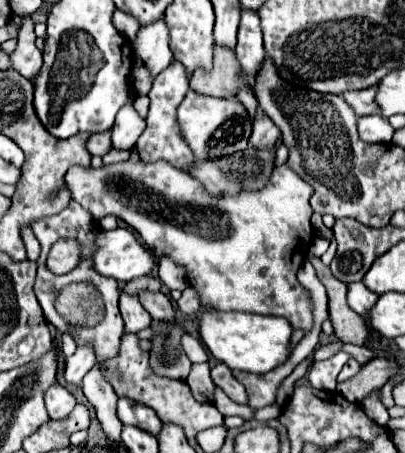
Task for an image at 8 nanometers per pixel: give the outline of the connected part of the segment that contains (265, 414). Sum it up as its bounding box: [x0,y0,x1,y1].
[254,403,282,422]

